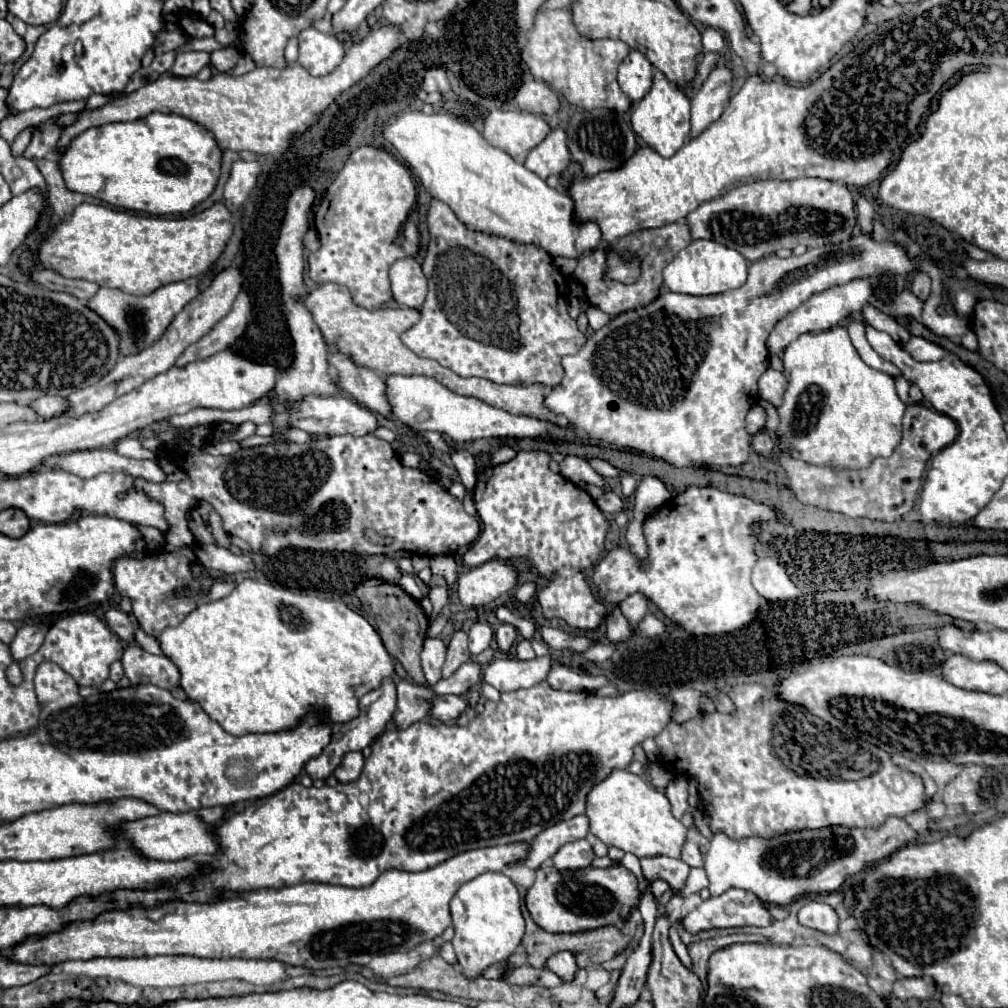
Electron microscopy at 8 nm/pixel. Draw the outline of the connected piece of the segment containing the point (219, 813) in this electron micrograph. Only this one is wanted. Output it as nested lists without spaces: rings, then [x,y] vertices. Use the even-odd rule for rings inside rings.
[[[208,807],[208,809],[198,811],[198,815],[200,815],[204,821],[216,825],[216,823],[222,823],[222,819],[226,817],[226,809],[224,809],[224,807]]]

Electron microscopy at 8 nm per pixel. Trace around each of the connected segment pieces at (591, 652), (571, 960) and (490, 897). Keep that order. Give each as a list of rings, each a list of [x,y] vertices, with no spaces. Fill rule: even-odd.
[[[600,641],[600,643],[592,645],[592,647],[584,653],[584,657],[586,657],[588,661],[602,663],[602,661],[606,661],[612,653],[614,653],[614,645],[610,645],[610,643],[606,643],[606,641]]]
[[[558,951],[558,953],[550,955],[548,961],[546,961],[546,969],[552,971],[554,975],[558,975],[558,979],[564,981],[564,983],[574,981],[576,971],[578,971],[576,953],[572,953],[572,951]]]
[[[482,873],[464,883],[450,901],[450,915],[456,931],[452,945],[458,965],[462,967],[464,975],[468,975],[468,979],[474,979],[496,961],[508,961],[524,935],[520,895],[516,885],[504,873]]]

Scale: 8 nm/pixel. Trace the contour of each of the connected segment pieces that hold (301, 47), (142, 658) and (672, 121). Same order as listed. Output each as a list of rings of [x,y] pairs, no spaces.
[[[314,27],[304,29],[298,35],[298,63],[310,73],[310,75],[328,75],[340,65],[340,59],[344,57],[344,45],[334,37],[316,31]]]
[[[134,643],[124,649],[122,667],[124,675],[130,679],[134,687],[142,683],[152,683],[162,689],[178,687],[180,673],[176,671],[176,665],[168,657],[146,653],[142,647]]]
[[[654,73],[654,85],[648,95],[632,109],[632,129],[662,157],[672,157],[690,135],[690,99],[678,87],[674,87],[664,73]]]

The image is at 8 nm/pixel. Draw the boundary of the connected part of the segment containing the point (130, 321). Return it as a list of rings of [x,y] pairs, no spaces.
[[[190,277],[186,281],[176,281],[158,287],[150,295],[130,295],[124,291],[116,289],[106,289],[102,287],[86,305],[96,311],[108,325],[116,327],[120,331],[120,353],[122,355],[132,355],[136,351],[142,351],[144,347],[150,347],[156,343],[156,339],[166,331],[174,315],[178,315],[188,301],[192,301],[198,295],[198,279]]]

